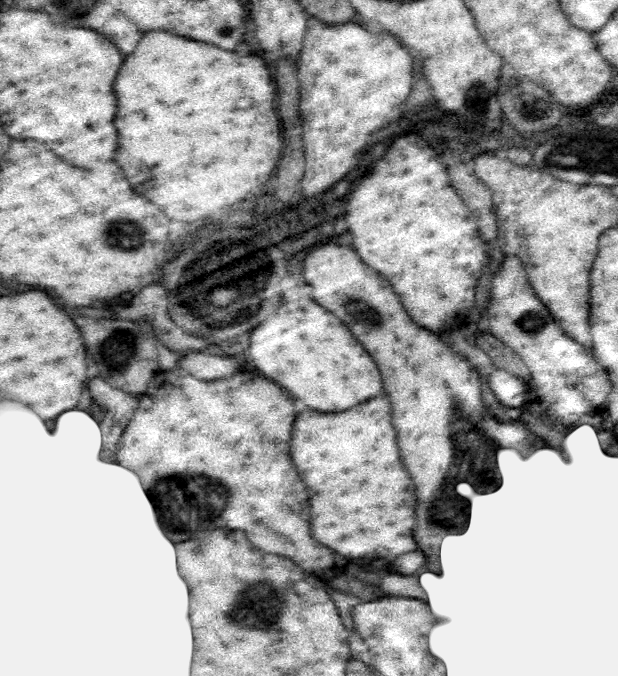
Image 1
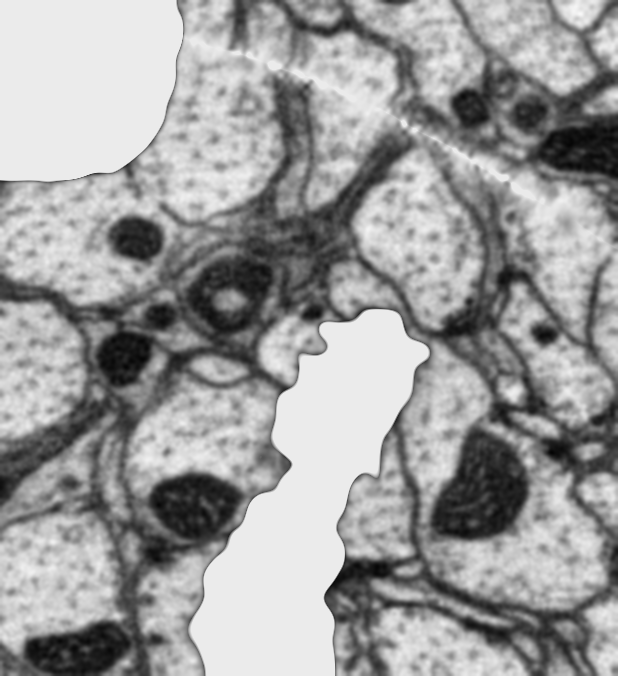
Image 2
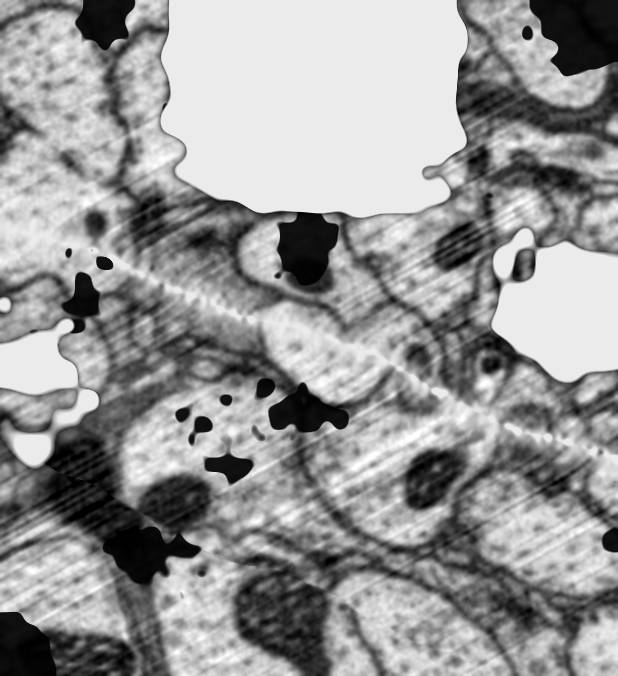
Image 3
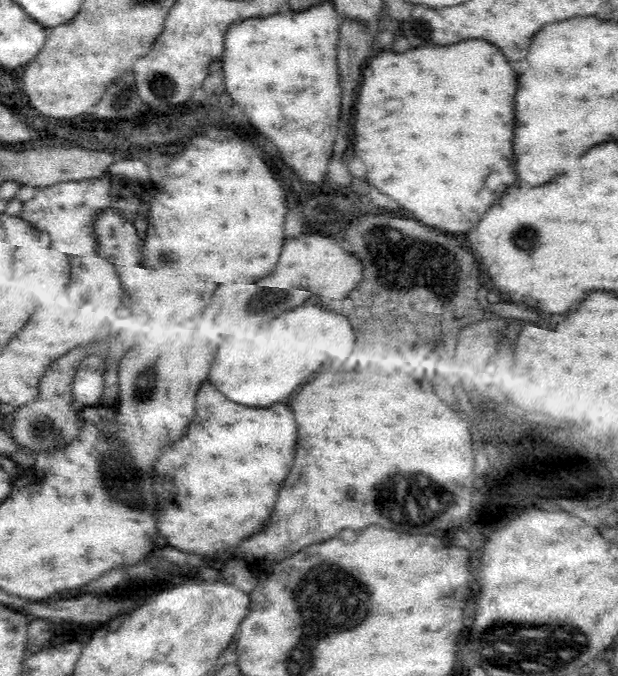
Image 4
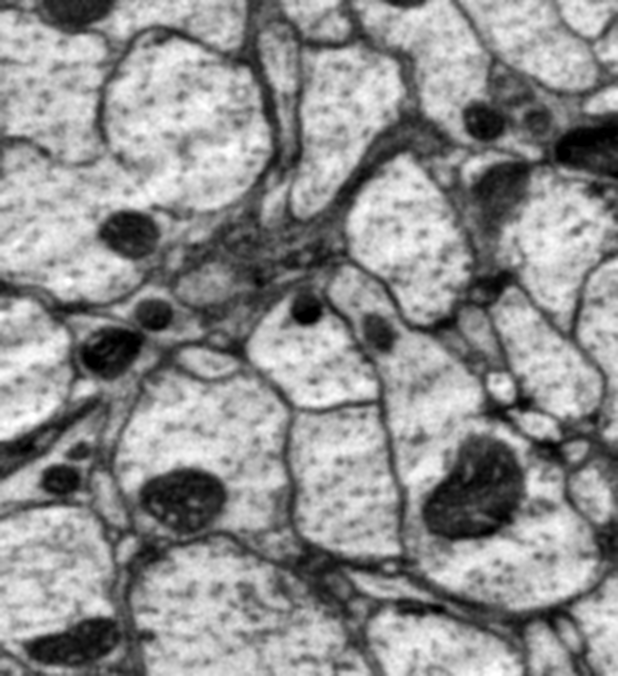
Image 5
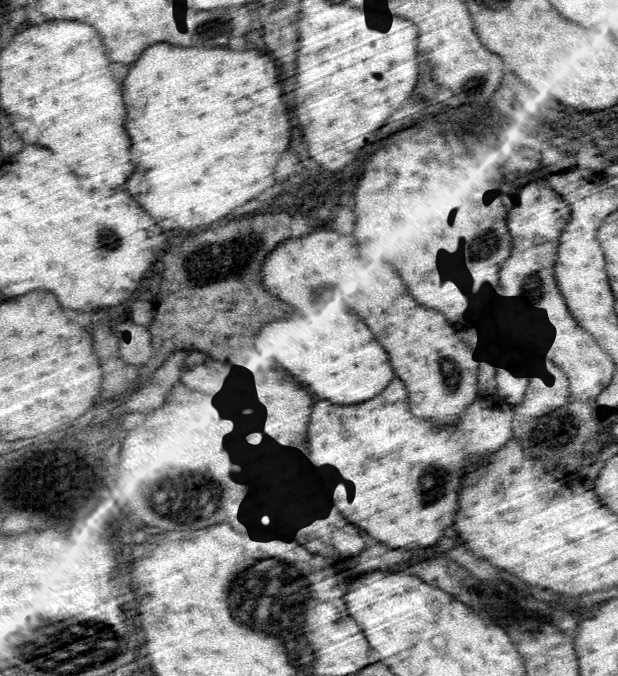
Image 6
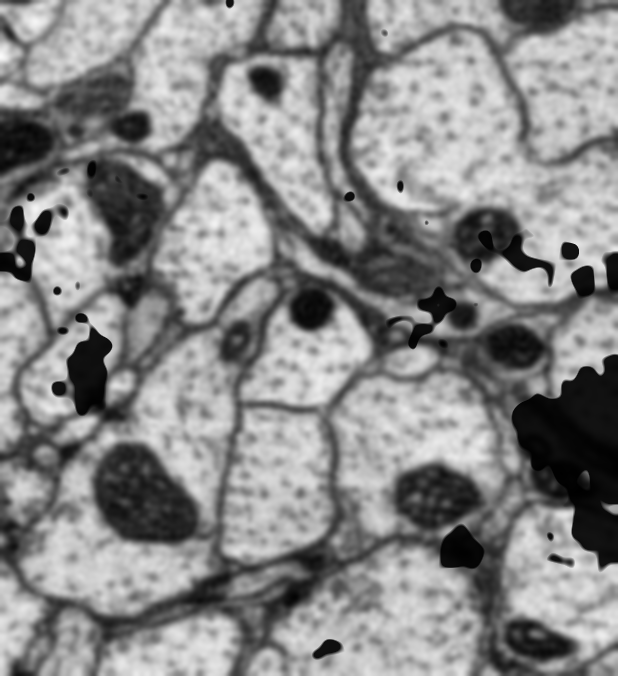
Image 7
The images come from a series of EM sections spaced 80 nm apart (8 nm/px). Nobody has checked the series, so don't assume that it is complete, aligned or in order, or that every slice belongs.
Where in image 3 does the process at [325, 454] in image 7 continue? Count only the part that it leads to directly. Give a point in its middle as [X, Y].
[395, 474]

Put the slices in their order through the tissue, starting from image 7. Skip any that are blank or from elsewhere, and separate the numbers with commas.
7, 5, 2, 1, 4, 6, 3

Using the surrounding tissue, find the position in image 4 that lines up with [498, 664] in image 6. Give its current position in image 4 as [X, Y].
[101, 666]

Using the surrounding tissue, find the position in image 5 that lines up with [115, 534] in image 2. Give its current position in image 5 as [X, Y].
[107, 530]

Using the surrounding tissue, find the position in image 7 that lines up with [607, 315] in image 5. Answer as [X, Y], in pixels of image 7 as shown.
[10, 315]

